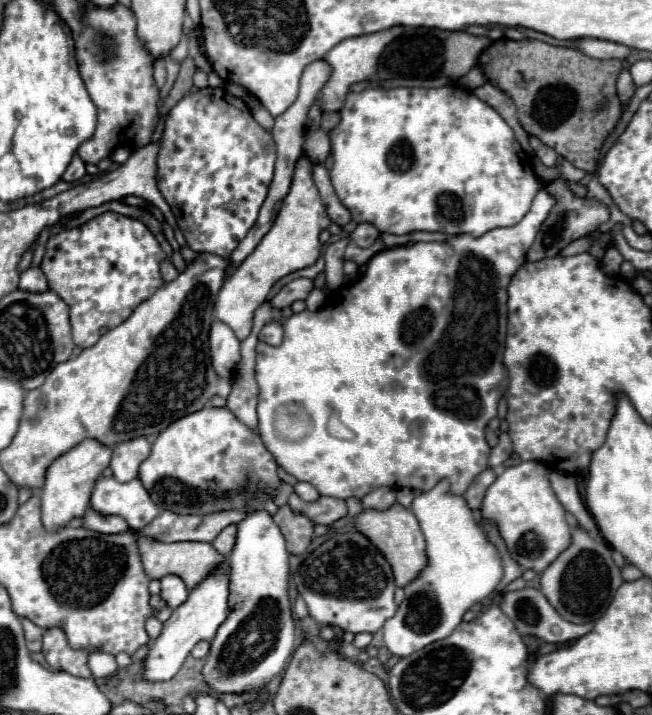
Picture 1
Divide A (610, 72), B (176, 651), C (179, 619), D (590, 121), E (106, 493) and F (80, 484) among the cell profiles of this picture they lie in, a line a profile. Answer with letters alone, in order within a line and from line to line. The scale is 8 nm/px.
A D
B C
E
F

